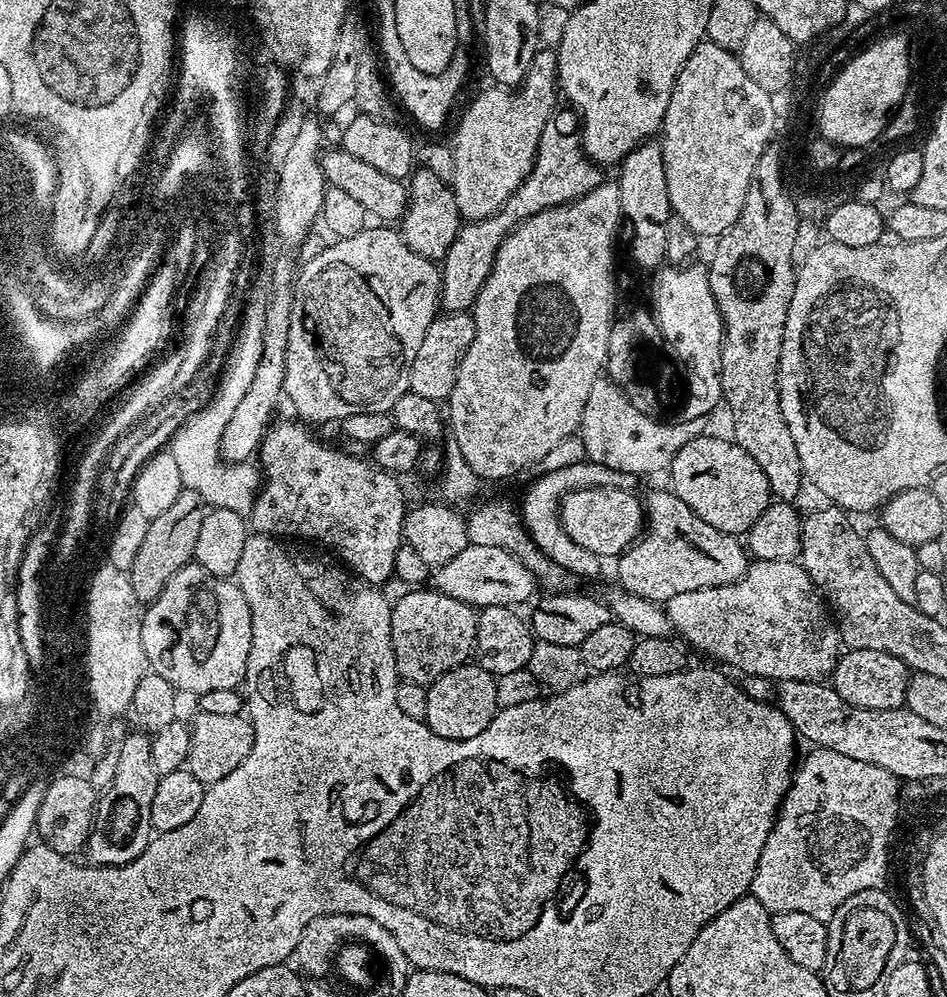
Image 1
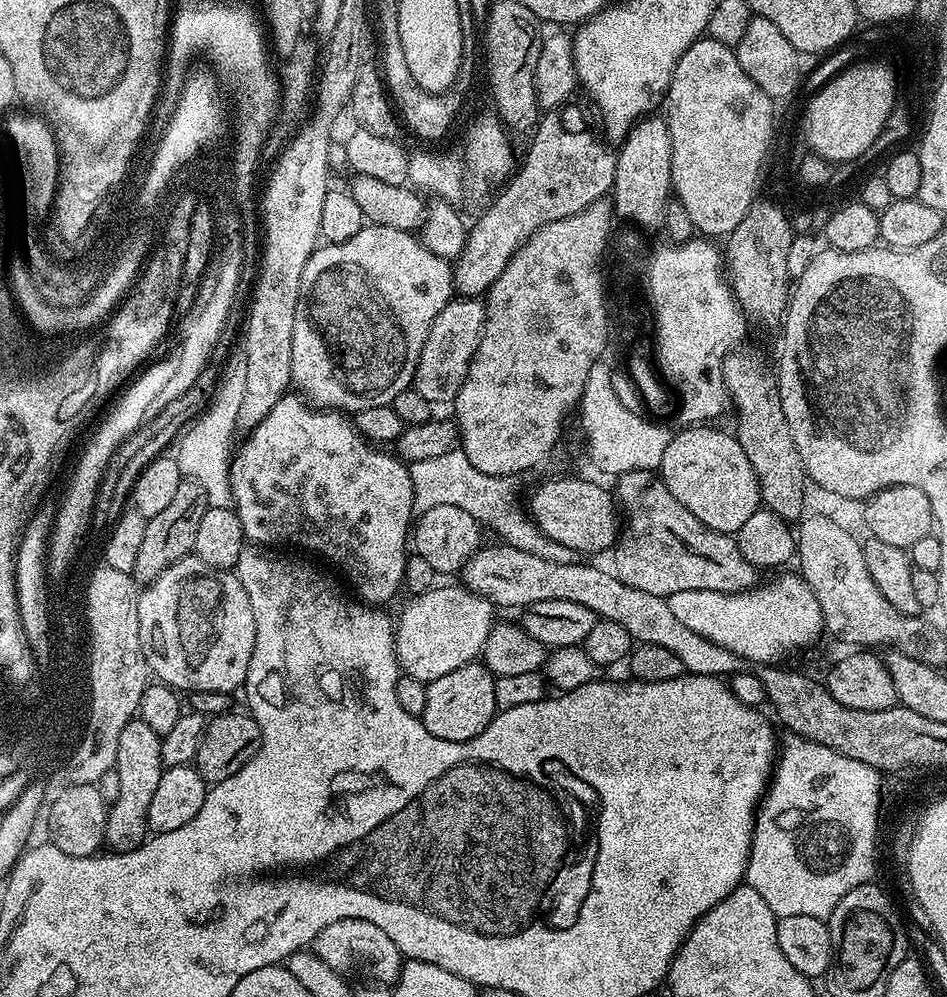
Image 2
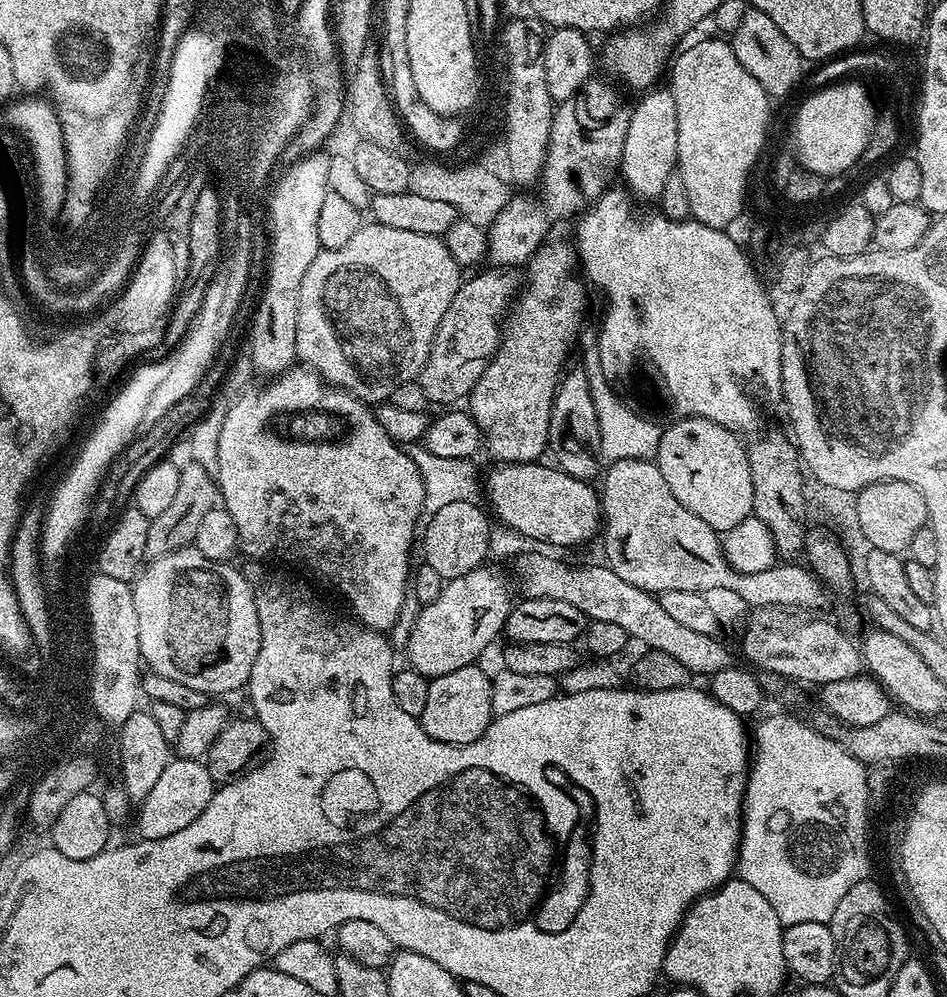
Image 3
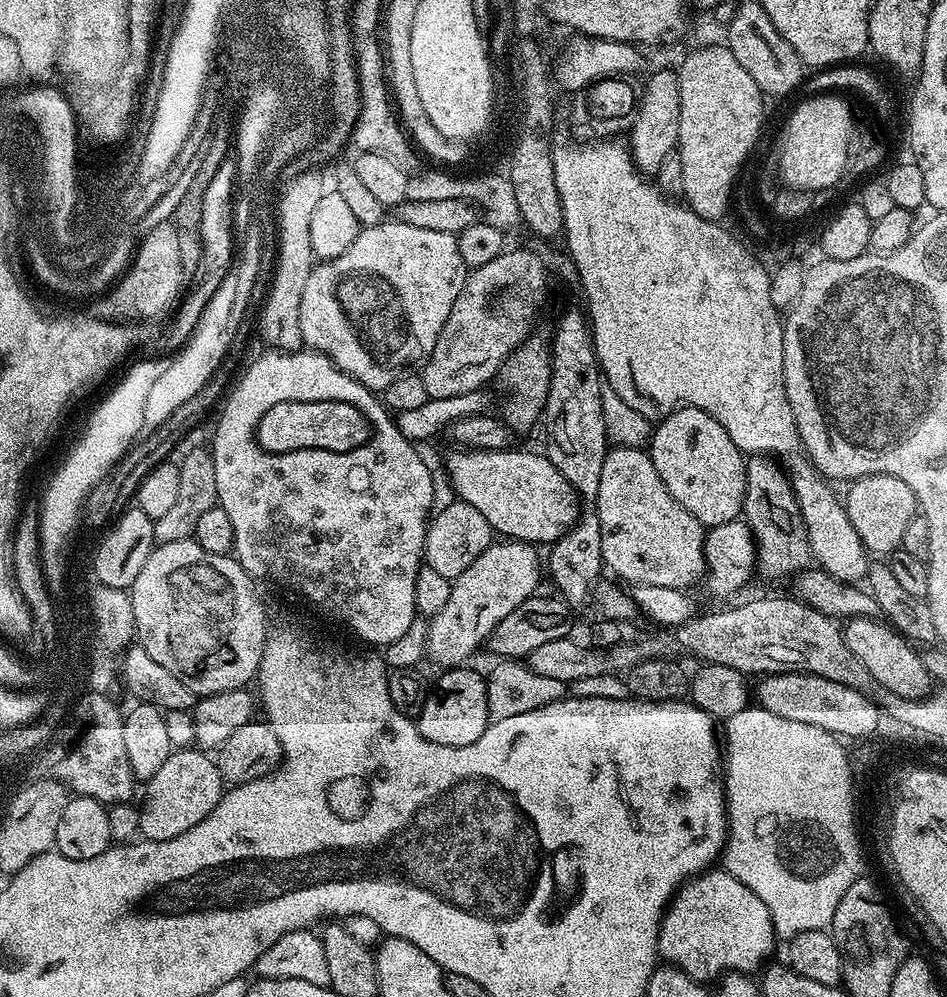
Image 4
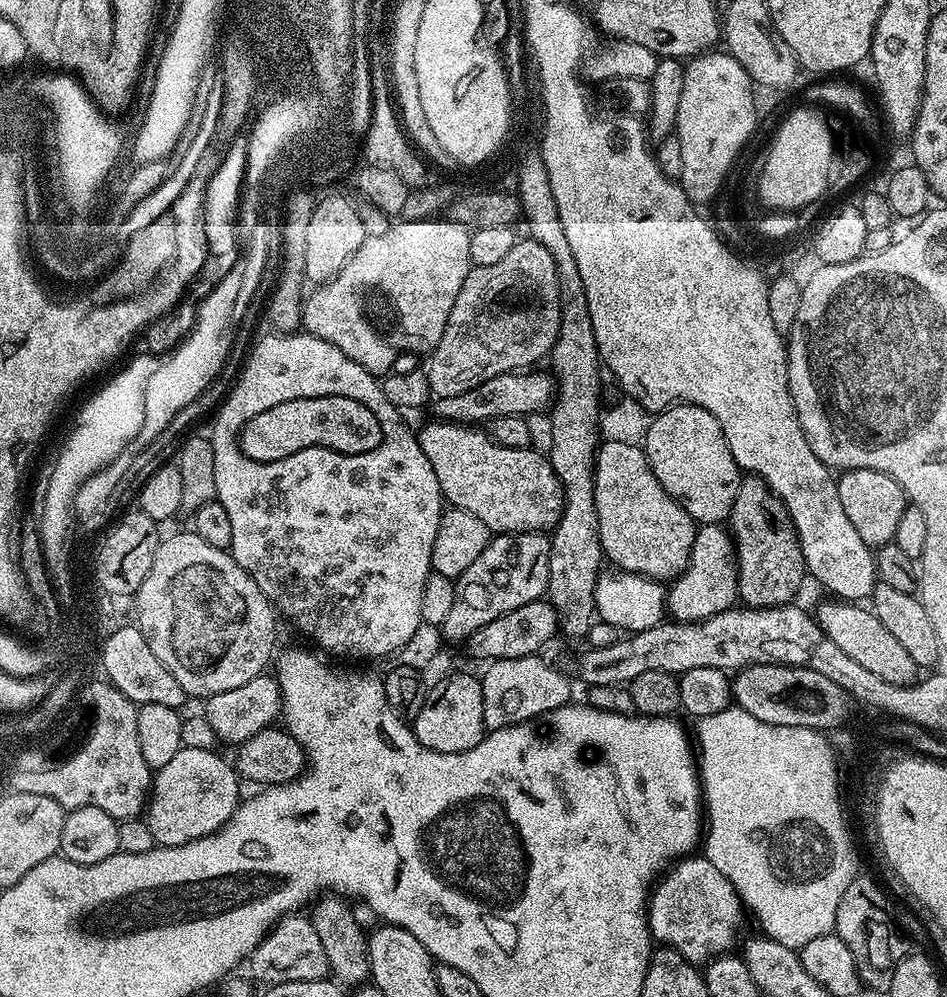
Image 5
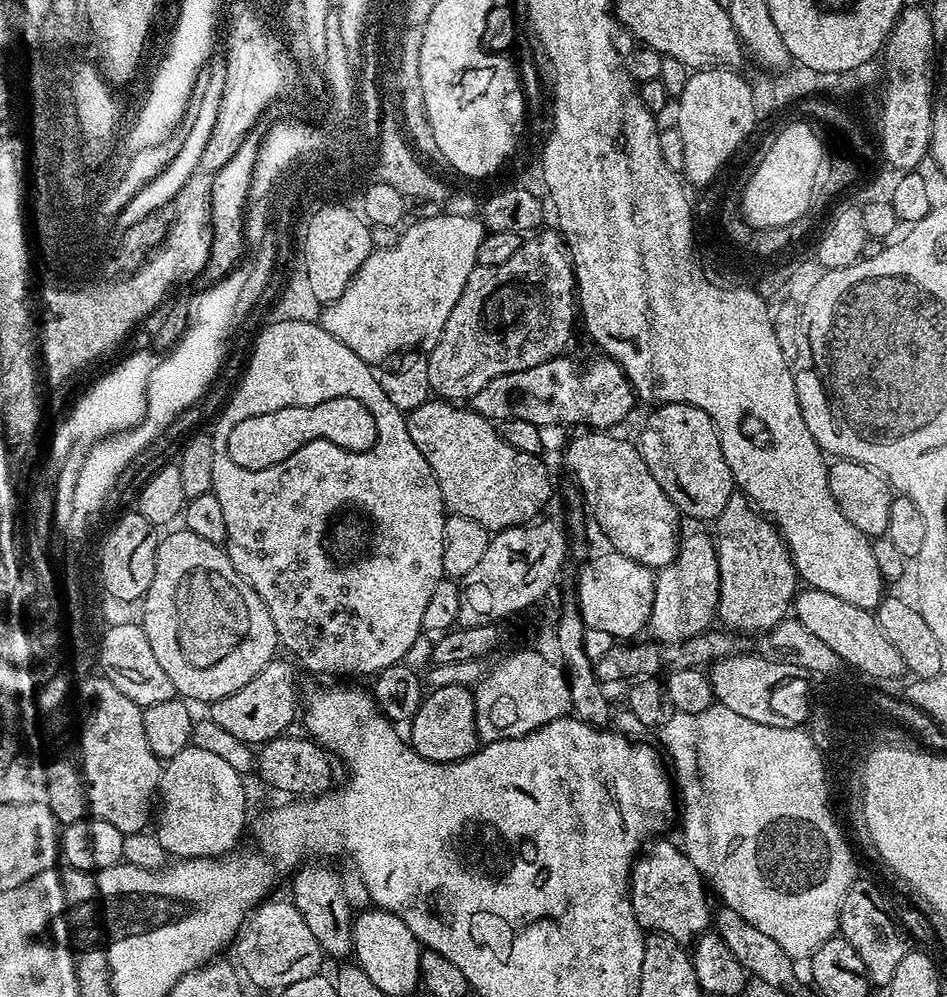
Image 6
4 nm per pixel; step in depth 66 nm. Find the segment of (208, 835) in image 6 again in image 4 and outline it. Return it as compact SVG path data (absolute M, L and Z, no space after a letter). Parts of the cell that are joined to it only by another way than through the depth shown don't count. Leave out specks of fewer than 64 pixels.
M174 750L158 766L158 770L146 782L144 804L140 809L140 836L145 840L169 840L186 834L192 826L198 826L218 806L226 791L226 783L220 776L217 761L204 750Z

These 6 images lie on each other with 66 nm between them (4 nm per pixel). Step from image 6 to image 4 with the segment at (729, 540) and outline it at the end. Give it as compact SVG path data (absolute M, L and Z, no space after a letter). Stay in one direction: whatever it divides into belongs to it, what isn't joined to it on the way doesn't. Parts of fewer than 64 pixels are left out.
M748 456L746 460L746 490L744 491L744 510L742 519L756 539L756 572L768 580L784 580L805 571L810 564L808 535L804 529L804 519L800 504L796 501L796 491L788 481L788 474L770 456Z

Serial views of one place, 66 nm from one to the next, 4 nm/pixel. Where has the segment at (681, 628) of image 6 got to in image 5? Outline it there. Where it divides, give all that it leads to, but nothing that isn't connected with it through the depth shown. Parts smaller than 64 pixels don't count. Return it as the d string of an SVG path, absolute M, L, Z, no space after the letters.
M720 524L701 525L695 534L686 567L667 589L666 608L669 615L679 623L696 623L716 613L728 611L738 600L737 571L731 533Z

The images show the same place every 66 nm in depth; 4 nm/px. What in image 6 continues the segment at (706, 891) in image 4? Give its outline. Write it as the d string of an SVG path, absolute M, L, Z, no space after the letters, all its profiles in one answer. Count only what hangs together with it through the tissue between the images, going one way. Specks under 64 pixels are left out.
M657 839L651 845L652 853L641 855L632 865L632 913L640 927L649 933L669 936L688 946L697 936L709 931L714 914L710 908L708 910L708 900L704 897L706 881L702 873L677 845L675 848L664 839Z

